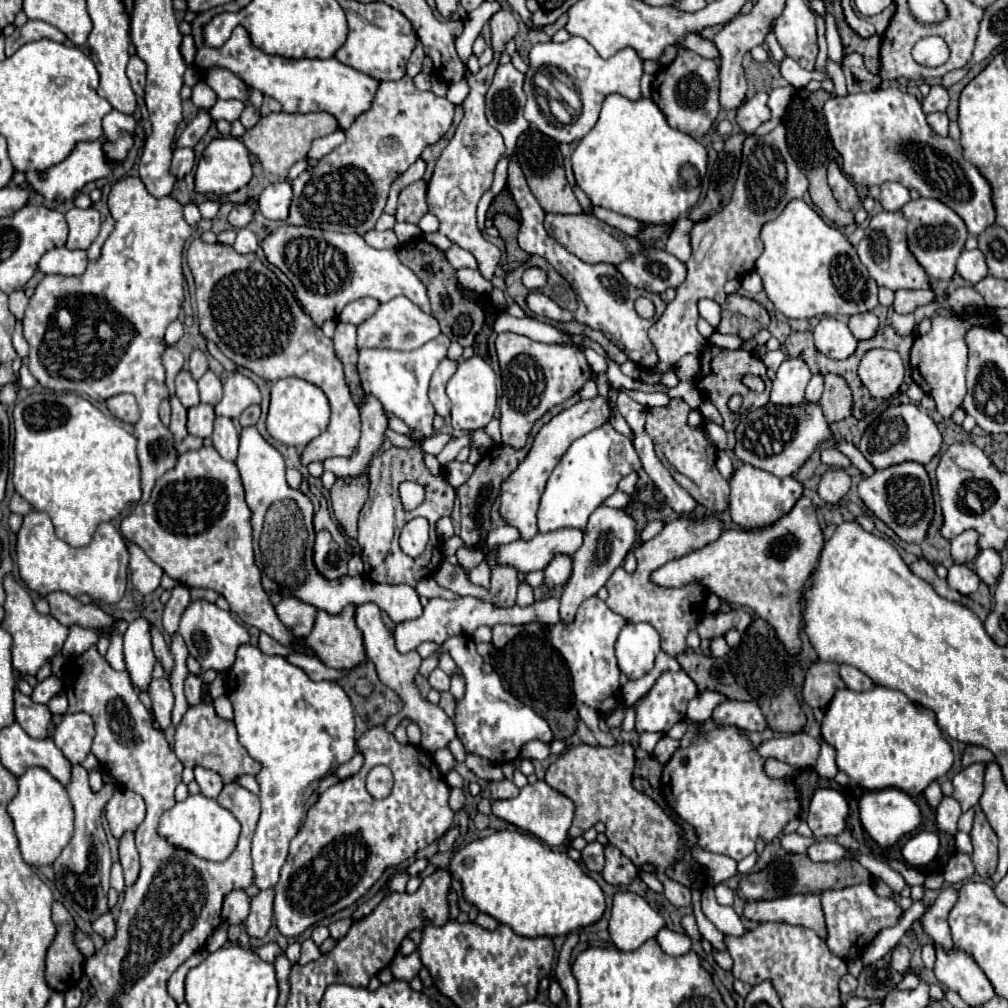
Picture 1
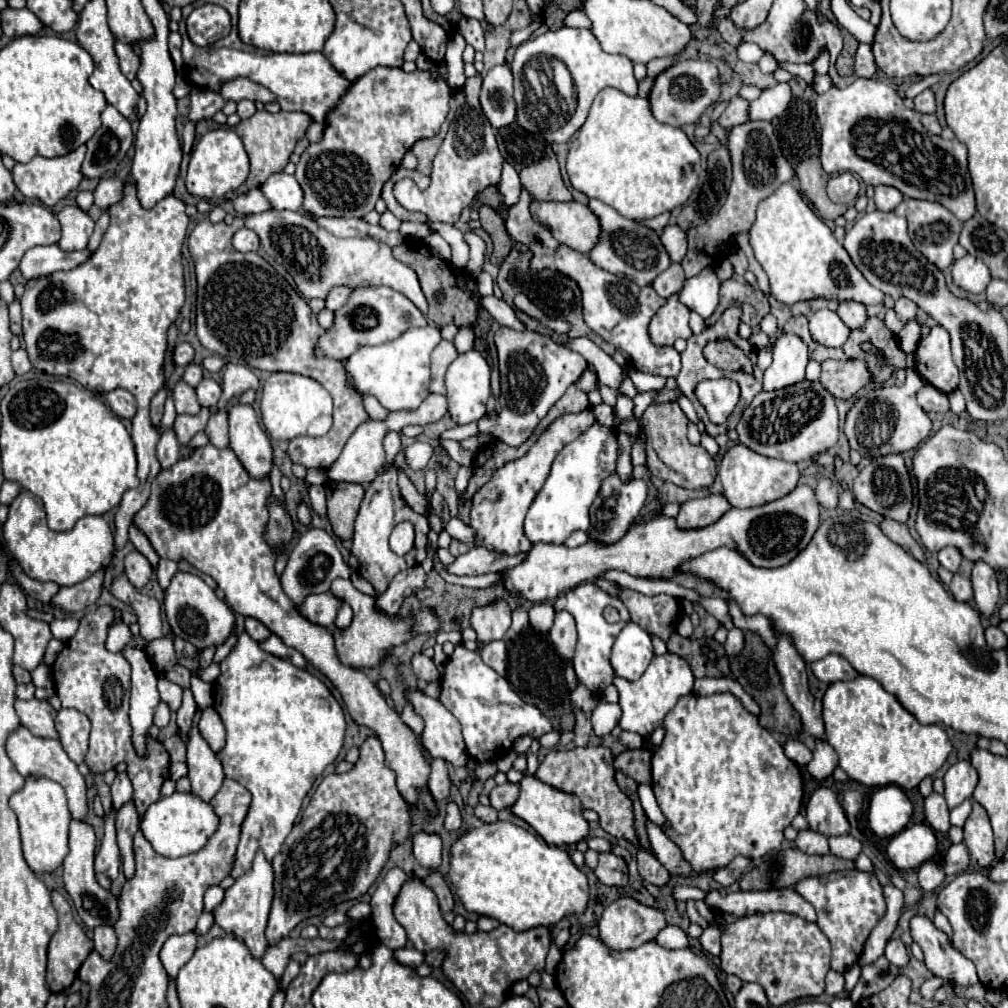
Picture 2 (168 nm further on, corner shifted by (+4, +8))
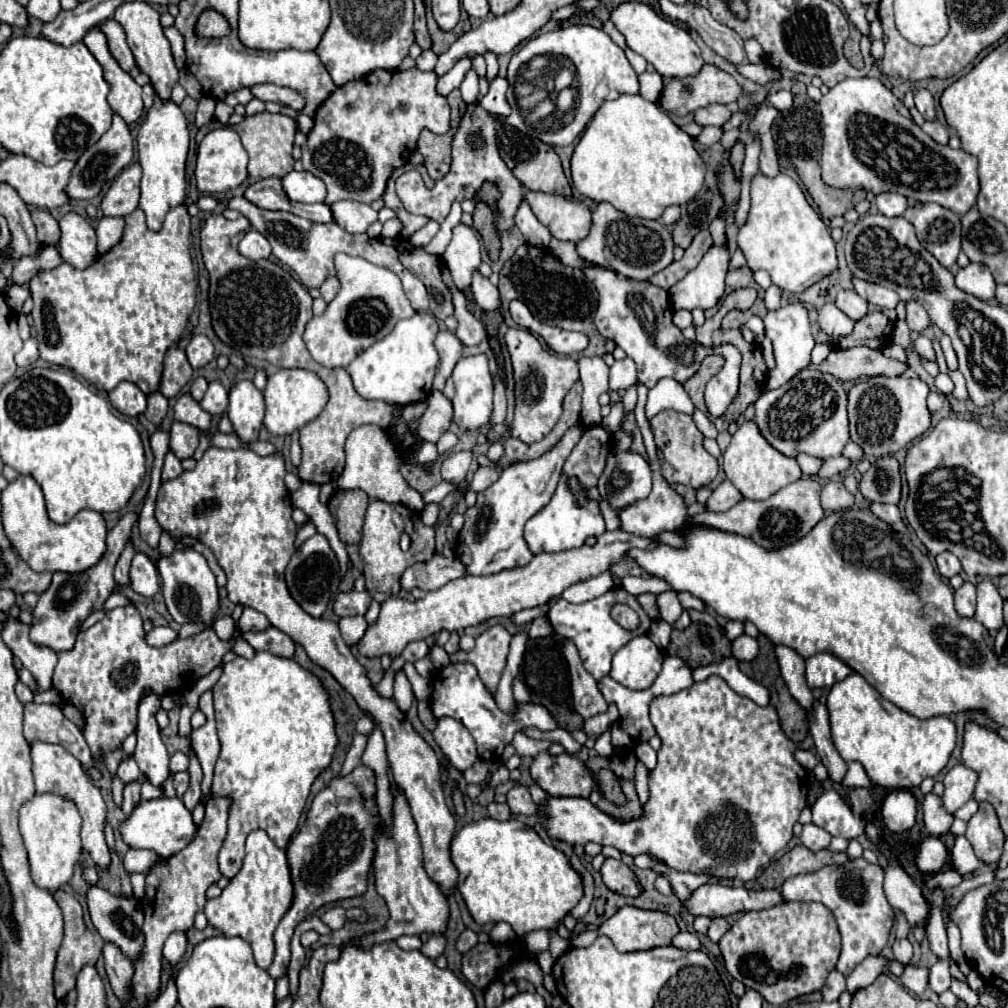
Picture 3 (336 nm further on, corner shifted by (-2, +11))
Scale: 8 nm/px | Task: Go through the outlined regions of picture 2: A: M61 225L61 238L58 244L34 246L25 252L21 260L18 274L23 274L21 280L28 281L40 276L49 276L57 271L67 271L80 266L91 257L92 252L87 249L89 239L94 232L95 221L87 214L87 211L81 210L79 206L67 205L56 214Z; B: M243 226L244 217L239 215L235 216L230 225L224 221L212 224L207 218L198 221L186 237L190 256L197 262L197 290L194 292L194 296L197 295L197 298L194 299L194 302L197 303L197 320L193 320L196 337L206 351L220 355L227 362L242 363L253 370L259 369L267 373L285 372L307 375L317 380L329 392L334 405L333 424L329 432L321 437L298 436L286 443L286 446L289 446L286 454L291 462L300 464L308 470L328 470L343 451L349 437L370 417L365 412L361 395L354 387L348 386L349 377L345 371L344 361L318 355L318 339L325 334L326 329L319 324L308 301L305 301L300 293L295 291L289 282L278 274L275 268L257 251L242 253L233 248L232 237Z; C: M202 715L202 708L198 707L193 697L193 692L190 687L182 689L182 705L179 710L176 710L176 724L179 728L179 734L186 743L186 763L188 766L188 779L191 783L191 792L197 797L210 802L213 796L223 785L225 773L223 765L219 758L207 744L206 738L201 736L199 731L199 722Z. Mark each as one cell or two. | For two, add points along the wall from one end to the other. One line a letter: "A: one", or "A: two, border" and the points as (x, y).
A: two, border (58, 244), (62, 249), (69, 251), (73, 249), (86, 249)
B: one
C: two, border (198, 707), (192, 716), (188, 734), (184, 738)

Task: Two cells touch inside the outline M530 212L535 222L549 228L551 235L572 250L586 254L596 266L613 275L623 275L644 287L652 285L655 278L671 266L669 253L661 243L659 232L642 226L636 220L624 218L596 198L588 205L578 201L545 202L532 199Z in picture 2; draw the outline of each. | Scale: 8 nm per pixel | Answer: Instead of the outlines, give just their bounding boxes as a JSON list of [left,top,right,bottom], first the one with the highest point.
[[588,198,672,287],[530,199,601,255]]

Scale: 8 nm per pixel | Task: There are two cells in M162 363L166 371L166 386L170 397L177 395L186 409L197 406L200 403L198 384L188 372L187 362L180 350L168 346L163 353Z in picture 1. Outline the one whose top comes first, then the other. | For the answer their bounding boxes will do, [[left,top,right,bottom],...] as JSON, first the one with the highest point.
[[162,346,187,397],[175,367,200,409]]

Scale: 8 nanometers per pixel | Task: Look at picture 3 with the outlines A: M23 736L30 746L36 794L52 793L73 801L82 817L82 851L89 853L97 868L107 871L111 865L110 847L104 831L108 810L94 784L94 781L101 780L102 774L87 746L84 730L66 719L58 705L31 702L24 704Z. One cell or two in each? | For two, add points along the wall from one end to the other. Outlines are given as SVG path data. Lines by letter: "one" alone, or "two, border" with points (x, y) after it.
A: two, border (30, 746), (37, 740), (60, 744), (80, 764), (93, 782)

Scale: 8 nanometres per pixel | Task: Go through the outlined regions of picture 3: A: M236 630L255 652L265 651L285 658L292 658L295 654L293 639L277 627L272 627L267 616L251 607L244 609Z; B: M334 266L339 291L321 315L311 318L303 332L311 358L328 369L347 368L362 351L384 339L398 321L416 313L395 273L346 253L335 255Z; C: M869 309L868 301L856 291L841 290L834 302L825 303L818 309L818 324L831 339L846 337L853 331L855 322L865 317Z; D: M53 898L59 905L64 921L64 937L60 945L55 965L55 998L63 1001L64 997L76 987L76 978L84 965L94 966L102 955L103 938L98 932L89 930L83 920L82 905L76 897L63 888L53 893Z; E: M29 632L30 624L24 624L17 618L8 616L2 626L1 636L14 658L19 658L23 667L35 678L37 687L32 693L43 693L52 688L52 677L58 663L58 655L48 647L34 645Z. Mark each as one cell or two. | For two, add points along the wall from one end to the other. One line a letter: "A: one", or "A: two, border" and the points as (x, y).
A: two, border (238, 625), (242, 630), (263, 630), (270, 626)
B: one
C: two, border (834, 301), (838, 308), (855, 321)
D: one
E: one

